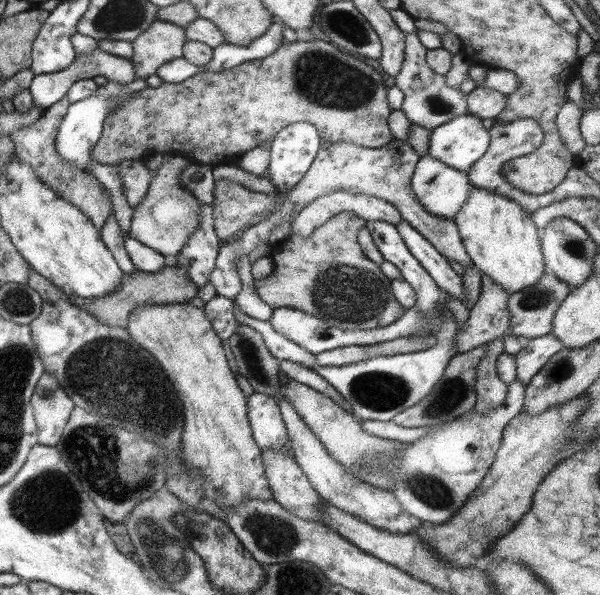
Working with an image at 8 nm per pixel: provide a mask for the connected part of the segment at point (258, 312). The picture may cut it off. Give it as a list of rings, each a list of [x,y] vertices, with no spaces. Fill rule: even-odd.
[[[247,256],[239,257],[235,264],[237,264],[237,274],[242,288],[238,300],[233,303],[239,307],[245,316],[260,321],[268,321],[271,318],[273,308],[267,306],[257,296],[257,292],[253,288],[254,280],[250,273],[251,263],[248,262]]]

